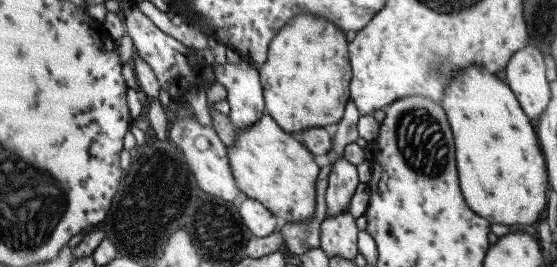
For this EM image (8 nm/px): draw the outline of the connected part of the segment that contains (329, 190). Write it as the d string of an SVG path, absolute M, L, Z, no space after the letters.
M344 154L331 164L325 187L325 216L335 216L348 210L349 199L357 186L357 170Z

